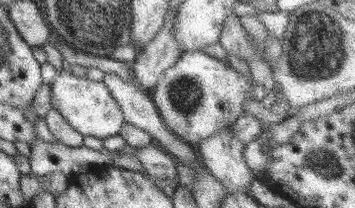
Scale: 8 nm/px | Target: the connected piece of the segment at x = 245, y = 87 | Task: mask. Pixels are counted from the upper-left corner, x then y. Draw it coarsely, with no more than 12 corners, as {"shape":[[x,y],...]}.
{"shape":[[183,52],[151,90],[167,128],[196,146],[246,113],[252,82]]}

